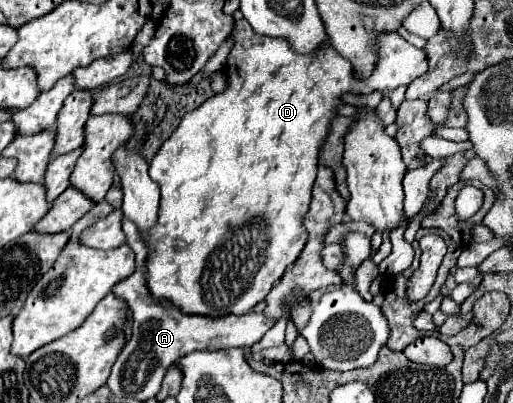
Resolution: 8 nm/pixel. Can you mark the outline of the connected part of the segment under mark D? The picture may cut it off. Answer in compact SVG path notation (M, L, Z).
M240 19L234 23L230 39L232 39L232 49L228 53L226 67L224 67L226 89L222 93L208 97L200 107L186 113L182 117L180 125L168 137L168 141L164 141L160 145L158 153L154 155L154 159L150 163L152 181L156 181L160 185L160 215L158 215L156 227L150 229L150 233L146 233L146 237L144 237L144 241L150 249L150 257L148 257L148 289L150 289L150 293L154 297L170 299L184 313L198 313L198 315L210 315L210 317L220 317L226 313L236 313L236 315L248 313L256 303L260 303L270 293L270 289L274 287L274 283L278 283L278 279L282 277L286 267L290 267L298 259L298 253L302 253L302 249L306 245L306 229L302 227L302 221L306 217L306 209L310 209L310 193L312 193L314 177L318 171L320 147L322 147L326 135L330 133L332 119L338 115L336 109L340 105L344 105L342 95L346 95L346 93L362 95L362 93L372 93L372 91L388 93L400 85L410 85L414 79L418 79L428 69L426 53L422 53L422 49L404 41L398 33L380 33L376 37L376 41L374 41L376 65L374 65L374 73L370 77L358 77L354 73L352 63L348 59L344 59L336 49L332 49L330 41L324 41L314 53L308 53L308 55L294 53L294 49L290 49L290 43L286 43L286 39L276 39L276 37L270 39L266 35L258 35L250 29L250 25L246 25L246 19Z

